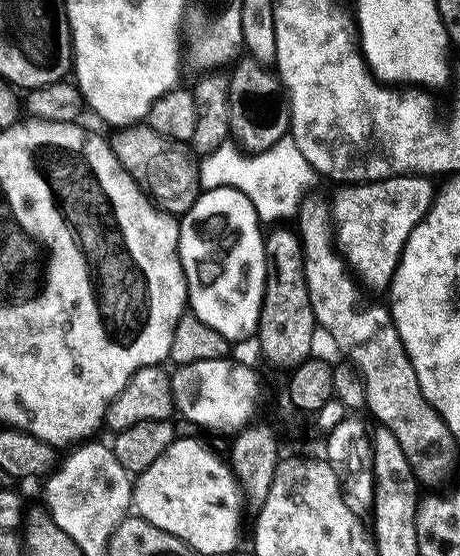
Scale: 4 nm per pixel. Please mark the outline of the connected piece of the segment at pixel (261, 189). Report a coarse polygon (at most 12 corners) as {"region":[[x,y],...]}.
{"region":[[289,135],[252,155],[233,143],[200,158],[202,190],[238,189],[265,223],[285,223],[312,190]]}

